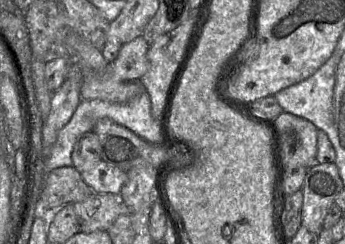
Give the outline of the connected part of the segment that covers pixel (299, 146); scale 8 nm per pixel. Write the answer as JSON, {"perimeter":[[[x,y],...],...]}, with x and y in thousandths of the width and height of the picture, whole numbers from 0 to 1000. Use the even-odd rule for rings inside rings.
{"perimeter":[[[817,459],[794,496],[803,533],[817,635],[817,684],[826,709],[829,680],[901,684],[916,664],[919,631],[919,520],[890,488]]]}

